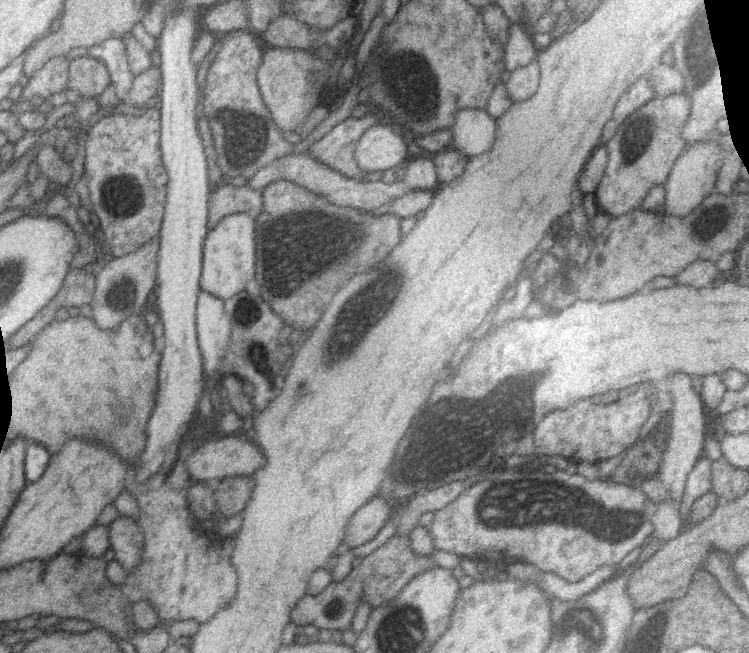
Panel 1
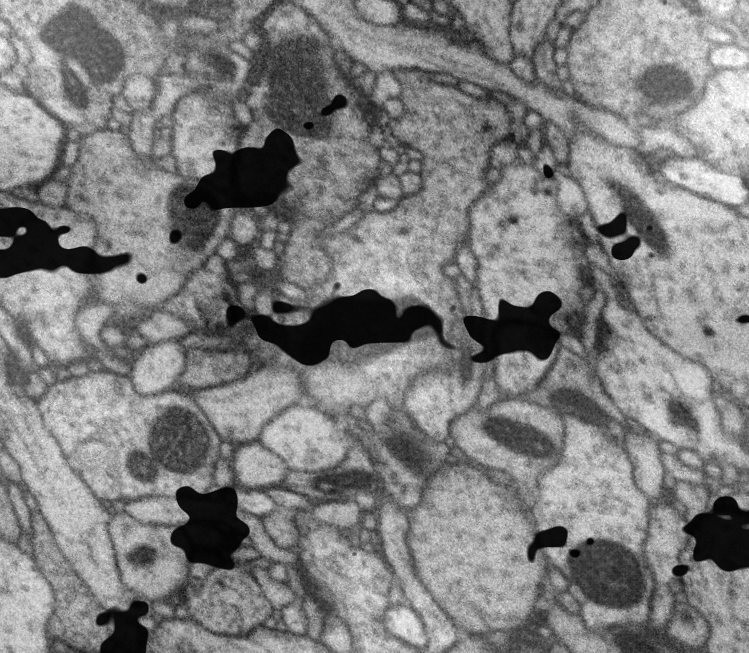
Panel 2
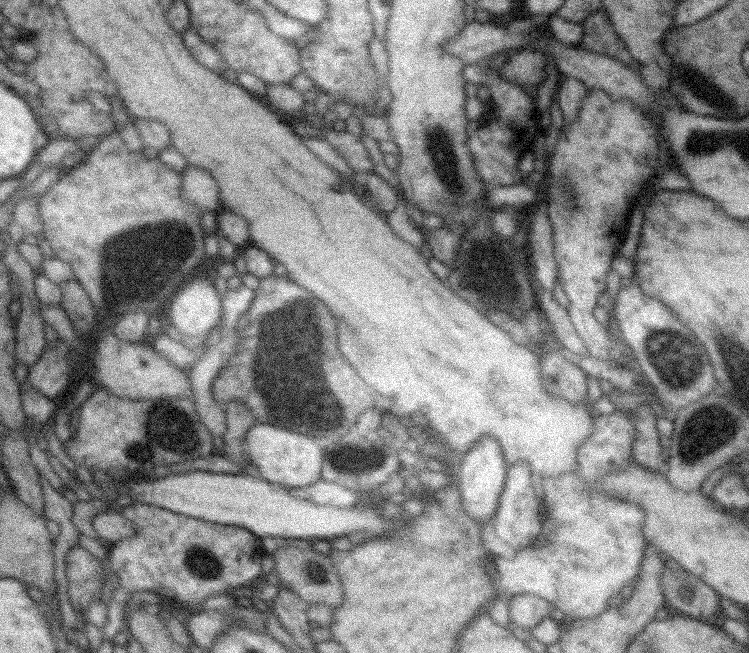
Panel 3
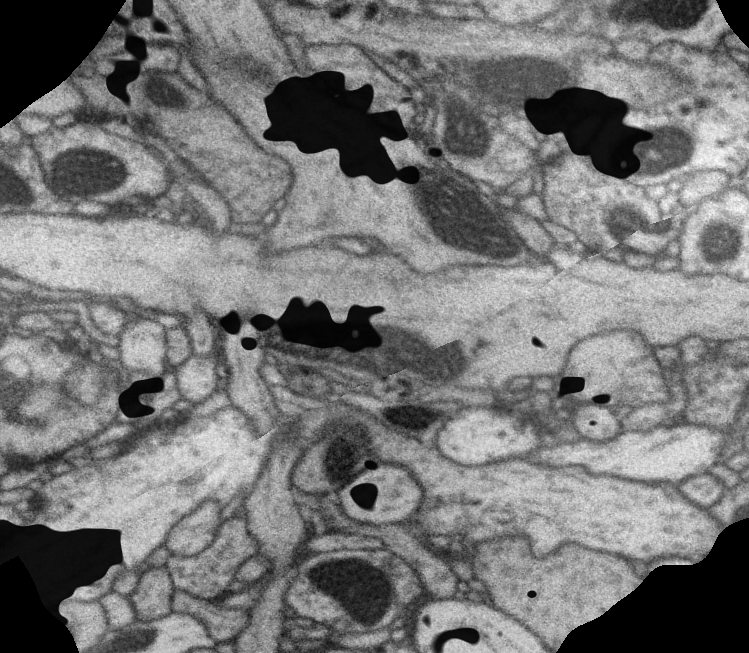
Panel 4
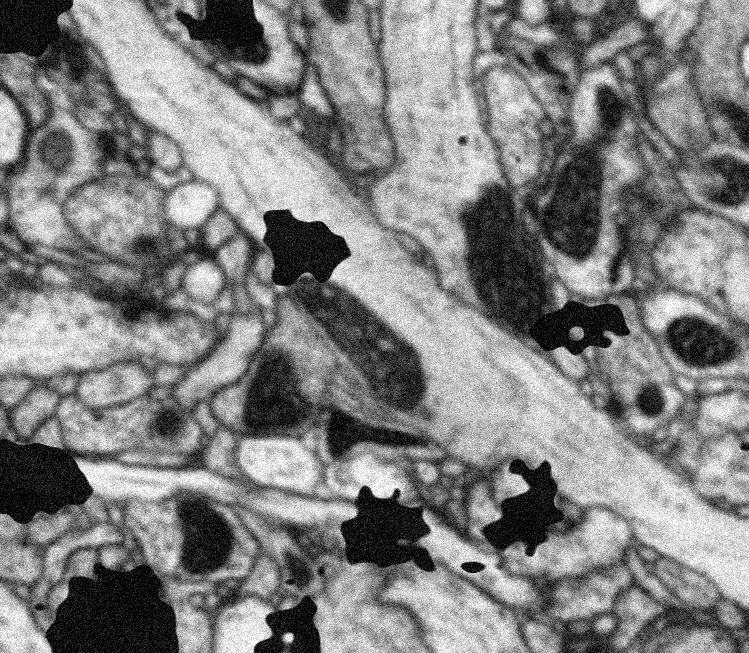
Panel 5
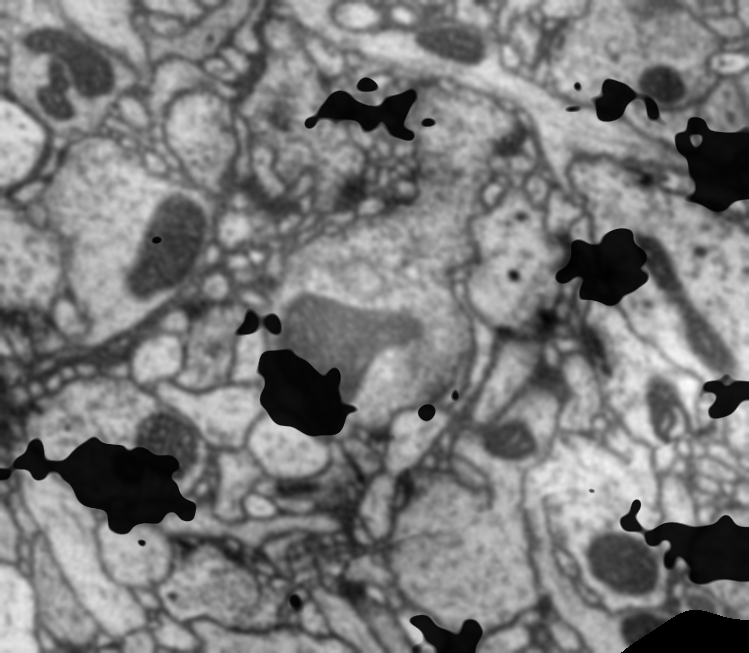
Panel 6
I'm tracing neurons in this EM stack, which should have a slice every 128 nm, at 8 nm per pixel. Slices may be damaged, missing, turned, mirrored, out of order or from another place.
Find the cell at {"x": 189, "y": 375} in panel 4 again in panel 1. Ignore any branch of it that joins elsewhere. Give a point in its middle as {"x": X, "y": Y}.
{"x": 383, "y": 147}

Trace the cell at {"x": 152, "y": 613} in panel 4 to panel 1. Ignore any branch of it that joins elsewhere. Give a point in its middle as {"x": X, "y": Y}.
{"x": 262, "y": 9}

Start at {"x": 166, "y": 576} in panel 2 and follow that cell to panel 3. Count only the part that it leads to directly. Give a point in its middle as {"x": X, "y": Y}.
{"x": 110, "y": 526}

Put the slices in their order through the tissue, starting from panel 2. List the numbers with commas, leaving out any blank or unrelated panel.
2, 6, 3, 1, 5, 4

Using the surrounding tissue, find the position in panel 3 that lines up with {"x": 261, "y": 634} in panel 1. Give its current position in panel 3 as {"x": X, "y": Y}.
{"x": 660, "y": 487}

